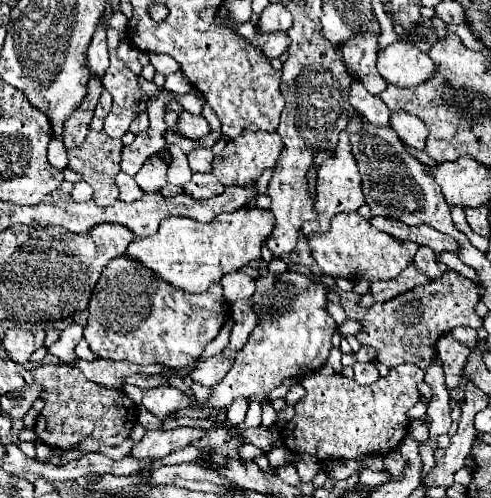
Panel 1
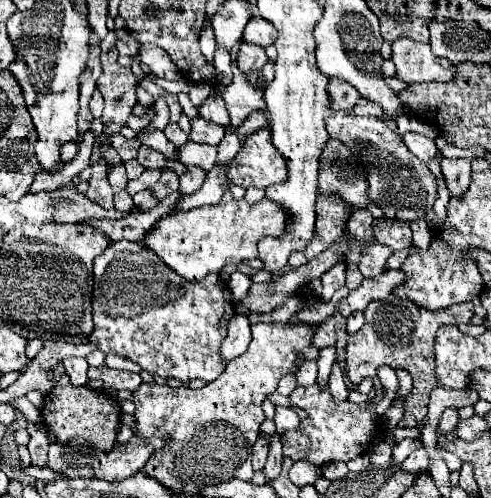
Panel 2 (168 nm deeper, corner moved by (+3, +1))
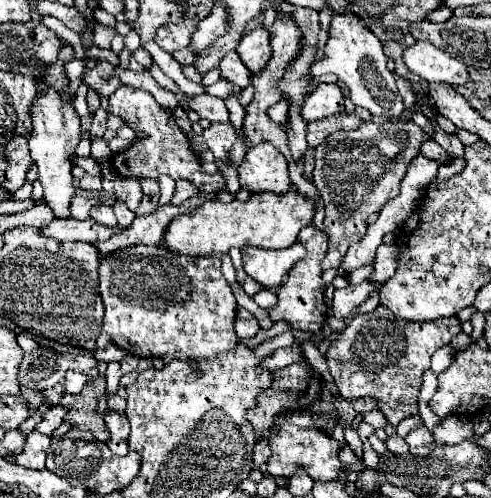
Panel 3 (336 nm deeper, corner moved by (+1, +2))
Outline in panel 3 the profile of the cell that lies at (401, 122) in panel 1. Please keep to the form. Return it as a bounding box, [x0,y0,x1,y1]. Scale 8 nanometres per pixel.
[422,140,452,164]

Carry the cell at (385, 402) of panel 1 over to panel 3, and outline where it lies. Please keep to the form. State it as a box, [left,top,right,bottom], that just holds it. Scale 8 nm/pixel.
[266,422,342,482]

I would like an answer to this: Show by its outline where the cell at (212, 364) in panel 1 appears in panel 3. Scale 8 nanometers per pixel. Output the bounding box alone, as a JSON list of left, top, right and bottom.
[236,318,260,338]

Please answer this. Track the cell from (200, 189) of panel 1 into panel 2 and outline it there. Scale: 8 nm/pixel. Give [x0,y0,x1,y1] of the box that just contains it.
[88,193,182,241]

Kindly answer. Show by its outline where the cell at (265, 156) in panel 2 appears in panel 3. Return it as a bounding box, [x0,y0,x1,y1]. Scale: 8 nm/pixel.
[238,142,290,192]

